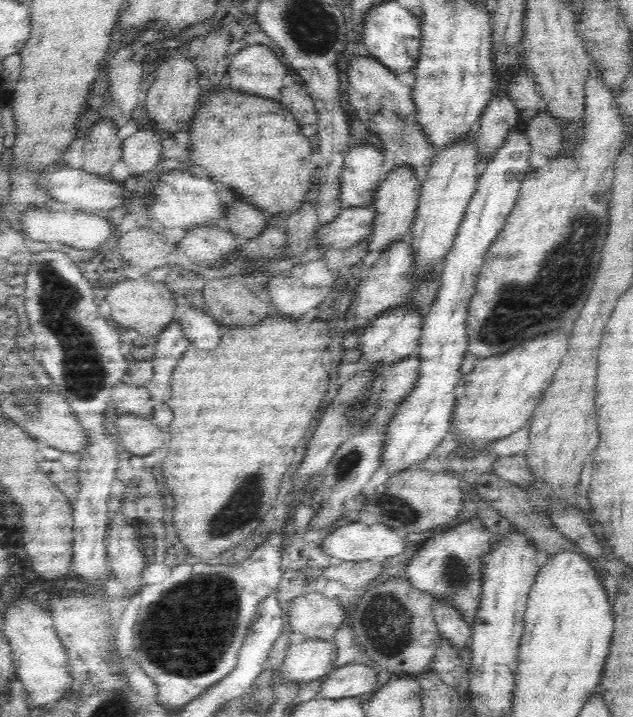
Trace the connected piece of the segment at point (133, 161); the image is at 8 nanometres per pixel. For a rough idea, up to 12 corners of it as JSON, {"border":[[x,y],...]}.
{"border":[[138,129],[123,140],[129,176],[150,172],[162,159],[160,139]]}

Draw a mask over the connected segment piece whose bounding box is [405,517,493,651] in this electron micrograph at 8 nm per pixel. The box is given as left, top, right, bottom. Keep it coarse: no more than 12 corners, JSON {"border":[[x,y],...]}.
{"border":[[474,517],[428,538],[405,570],[438,634],[469,644],[492,543]]}

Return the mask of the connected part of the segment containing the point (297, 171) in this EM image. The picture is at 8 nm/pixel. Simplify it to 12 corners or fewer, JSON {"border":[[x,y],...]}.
{"border":[[202,90],[190,162],[237,200],[241,243],[305,204],[318,170],[278,99]]}

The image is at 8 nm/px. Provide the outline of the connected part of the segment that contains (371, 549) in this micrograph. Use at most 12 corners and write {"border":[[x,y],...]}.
{"border":[[347,523],[322,549],[346,562],[383,564],[404,552],[388,525]]}

